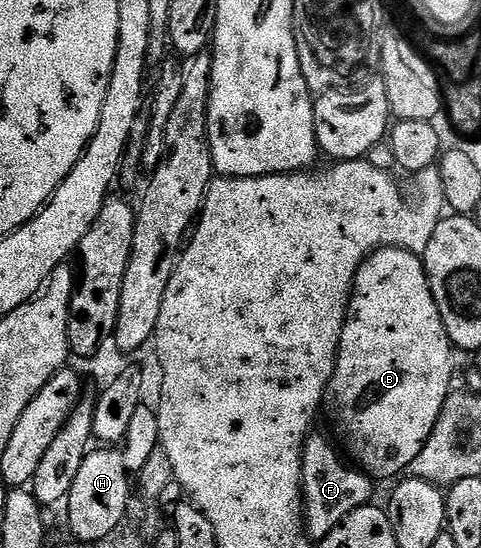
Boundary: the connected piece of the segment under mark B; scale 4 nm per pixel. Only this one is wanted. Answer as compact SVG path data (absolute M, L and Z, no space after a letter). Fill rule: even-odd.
M381 247L378 251L370 253L357 271L357 276L353 282L353 294L349 296L349 308L345 314L345 324L341 330L335 369L329 379L329 388L325 390L325 398L323 400L324 414L329 414L329 419L333 422L334 429L341 434L341 439L345 442L346 448L344 447L344 450L347 452L347 455L347 450L349 450L350 456L348 455L348 458L366 475L377 481L393 478L393 480L396 480L402 473L408 472L411 461L415 461L415 457L419 457L419 449L423 449L427 437L431 437L431 429L435 429L435 421L439 421L439 413L451 393L451 388L454 386L454 384L452 385L453 354L455 354L455 348L453 342L449 339L447 329L443 325L443 317L439 313L439 305L435 305L435 297L431 293L431 285L427 281L427 273L425 272L422 256L410 251L404 251L398 247Z

